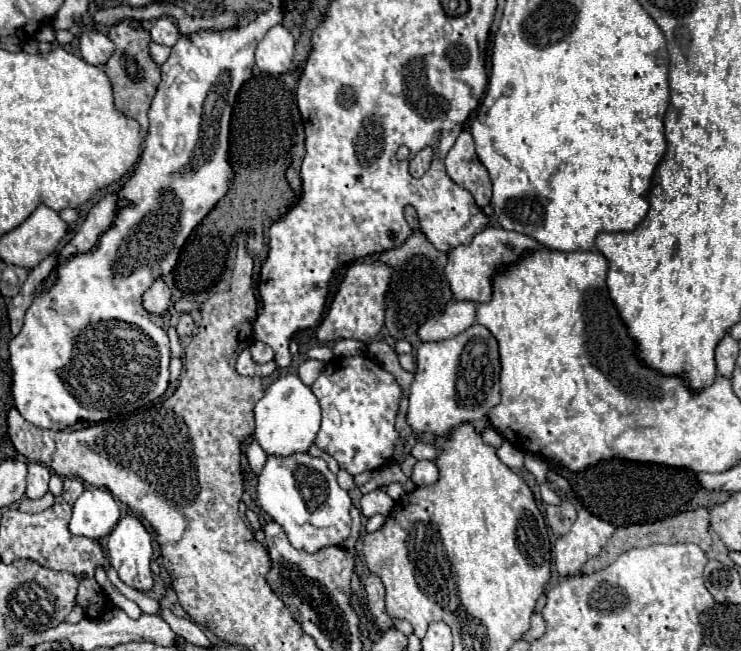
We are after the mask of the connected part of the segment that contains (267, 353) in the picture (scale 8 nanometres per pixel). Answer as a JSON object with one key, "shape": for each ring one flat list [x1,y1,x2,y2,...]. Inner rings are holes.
{"shape":[[255,342,251,346,251,356,253,356,253,360,257,364,265,364,265,362,273,360,273,350,267,344,263,344,263,342]]}

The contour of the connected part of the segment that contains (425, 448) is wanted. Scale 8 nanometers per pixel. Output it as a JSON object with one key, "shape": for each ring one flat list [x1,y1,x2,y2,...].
{"shape":[[417,442,411,451,411,455,416,458,416,460,435,460,439,455,439,450,433,446,433,444,423,444,422,442]]}

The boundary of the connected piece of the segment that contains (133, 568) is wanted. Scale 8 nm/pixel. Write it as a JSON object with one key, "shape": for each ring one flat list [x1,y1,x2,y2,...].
{"shape":[[129,514,117,522,107,538,107,550,111,566,127,586,135,590,151,590,151,534,135,514]]}

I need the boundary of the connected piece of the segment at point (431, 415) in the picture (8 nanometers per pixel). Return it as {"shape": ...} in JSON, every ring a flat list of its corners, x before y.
{"shape":[[473,324,457,338,423,342,419,346,407,410,407,424,415,438,425,434,441,436,461,422,477,422,495,404,499,404,499,352,497,340,485,326]]}

